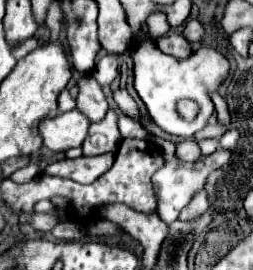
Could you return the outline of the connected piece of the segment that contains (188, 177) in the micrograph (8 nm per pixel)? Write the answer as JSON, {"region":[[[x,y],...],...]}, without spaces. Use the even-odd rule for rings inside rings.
{"region":[[[157,138],[155,142],[161,148],[161,154],[163,154],[163,160],[165,160],[163,168],[159,168],[153,174],[153,186],[155,186],[155,196],[157,196],[157,214],[167,224],[167,218],[179,218],[181,210],[193,198],[193,194],[205,186],[205,180],[207,180],[209,172],[221,168],[225,162],[231,160],[231,150],[219,148],[211,156],[207,156],[205,160],[195,162],[195,164],[189,164],[189,162],[181,162],[177,158],[177,154],[175,154],[175,142],[163,140],[163,138]]]}

